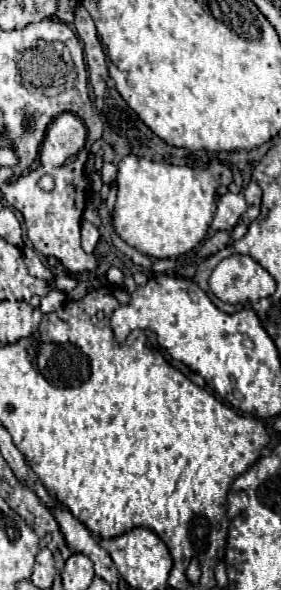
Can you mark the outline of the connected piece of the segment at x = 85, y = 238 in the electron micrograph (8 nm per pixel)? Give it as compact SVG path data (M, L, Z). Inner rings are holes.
M83 221L83 225L81 225L81 243L83 243L85 253L93 253L95 245L99 243L99 231L89 221Z

